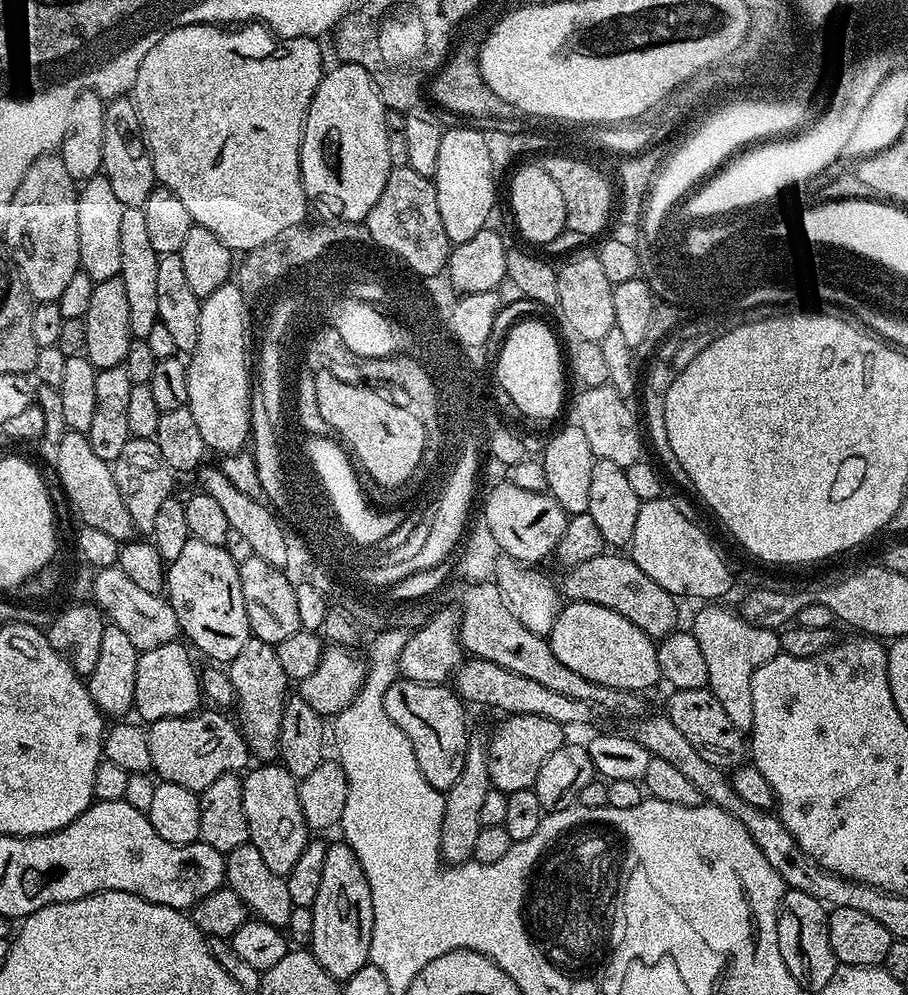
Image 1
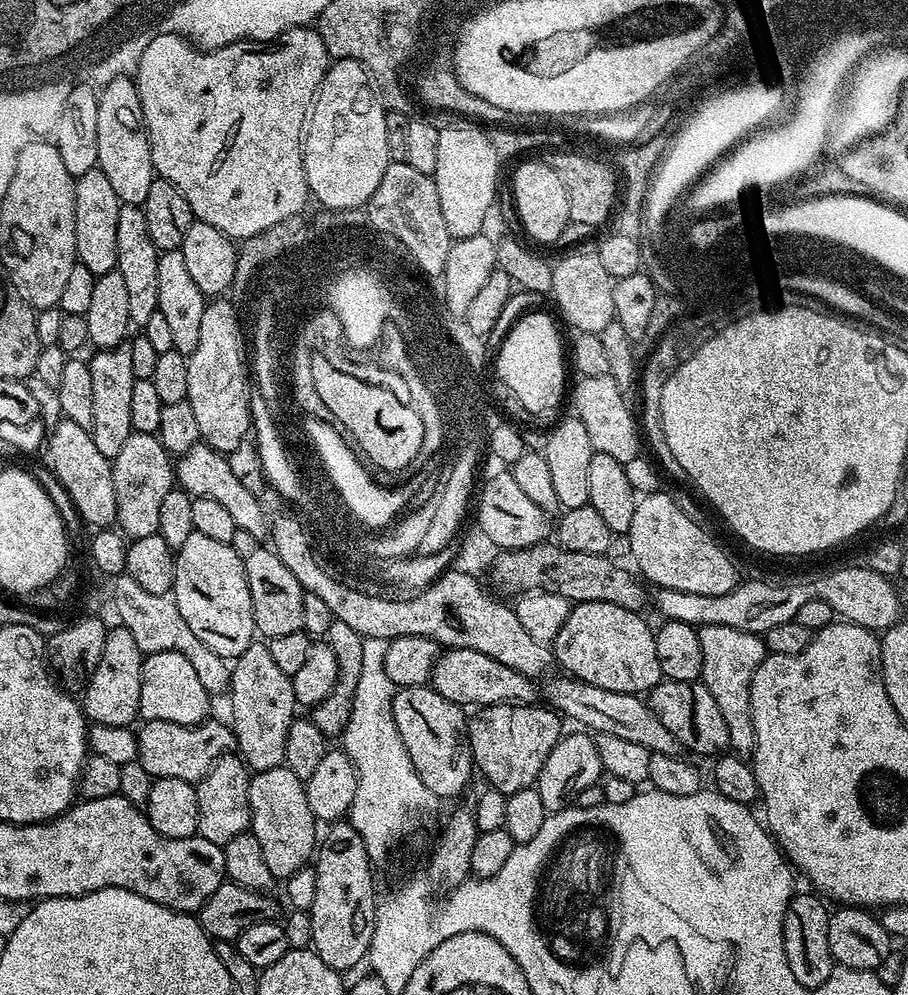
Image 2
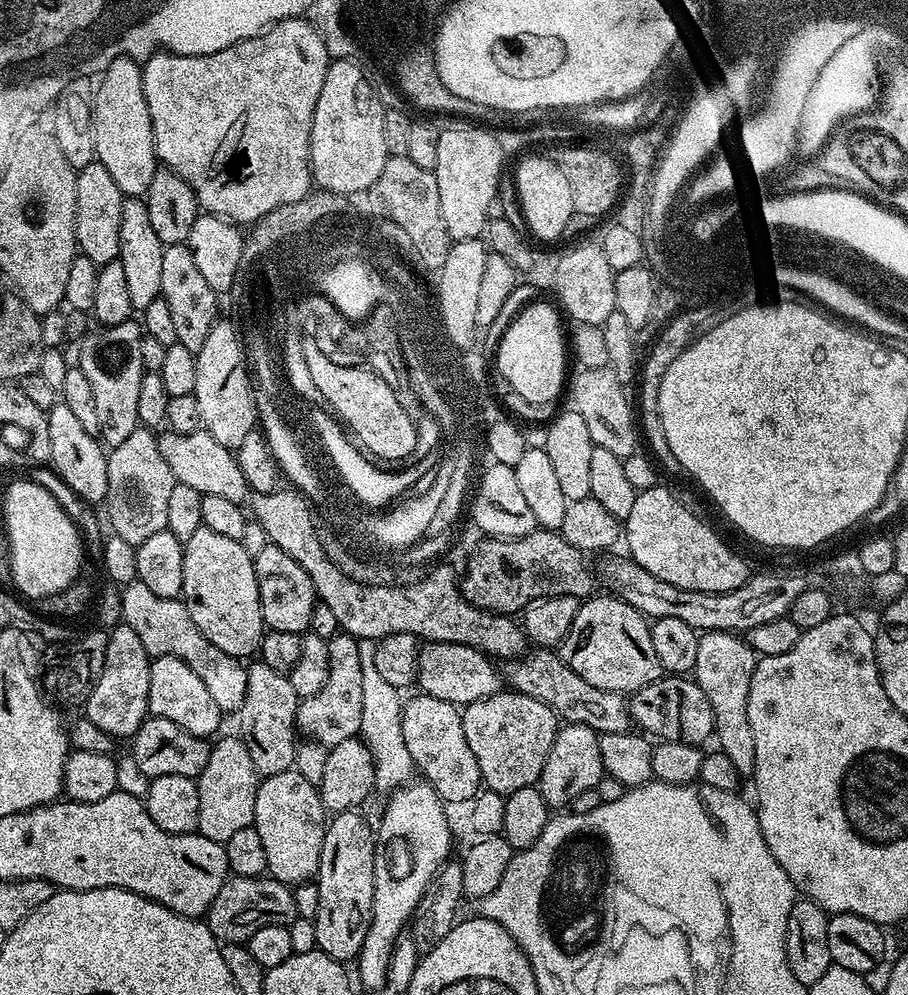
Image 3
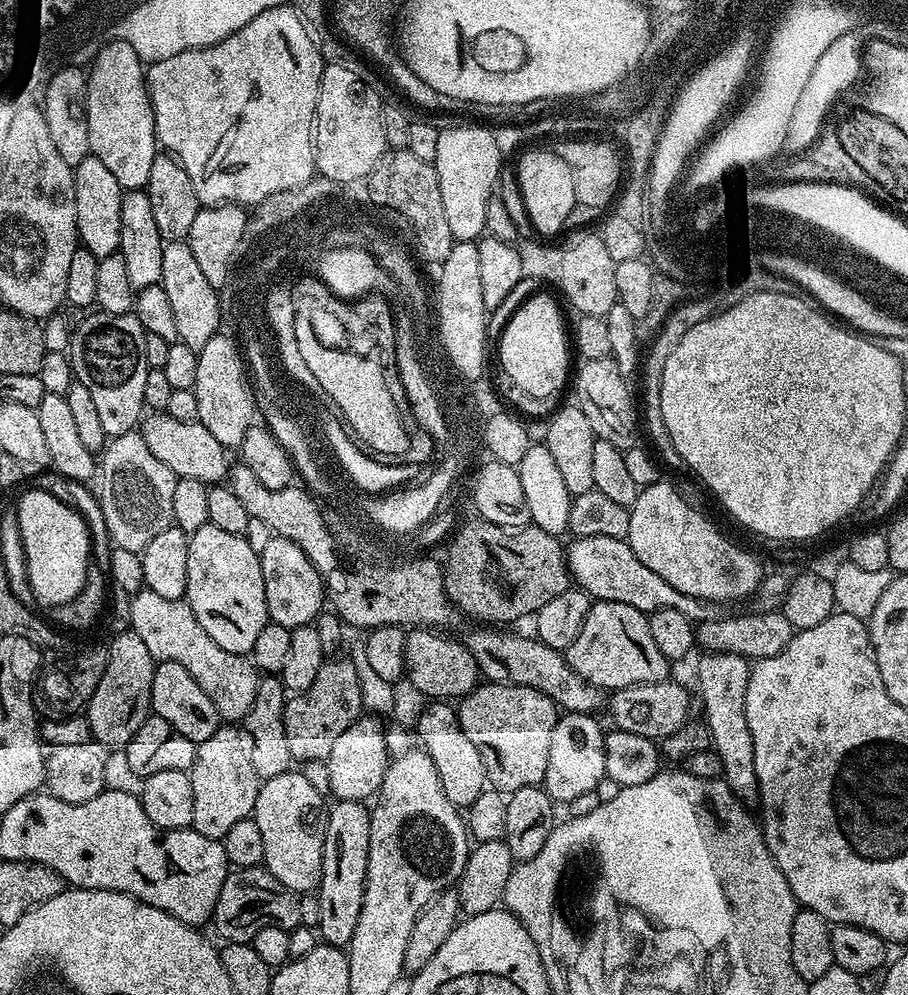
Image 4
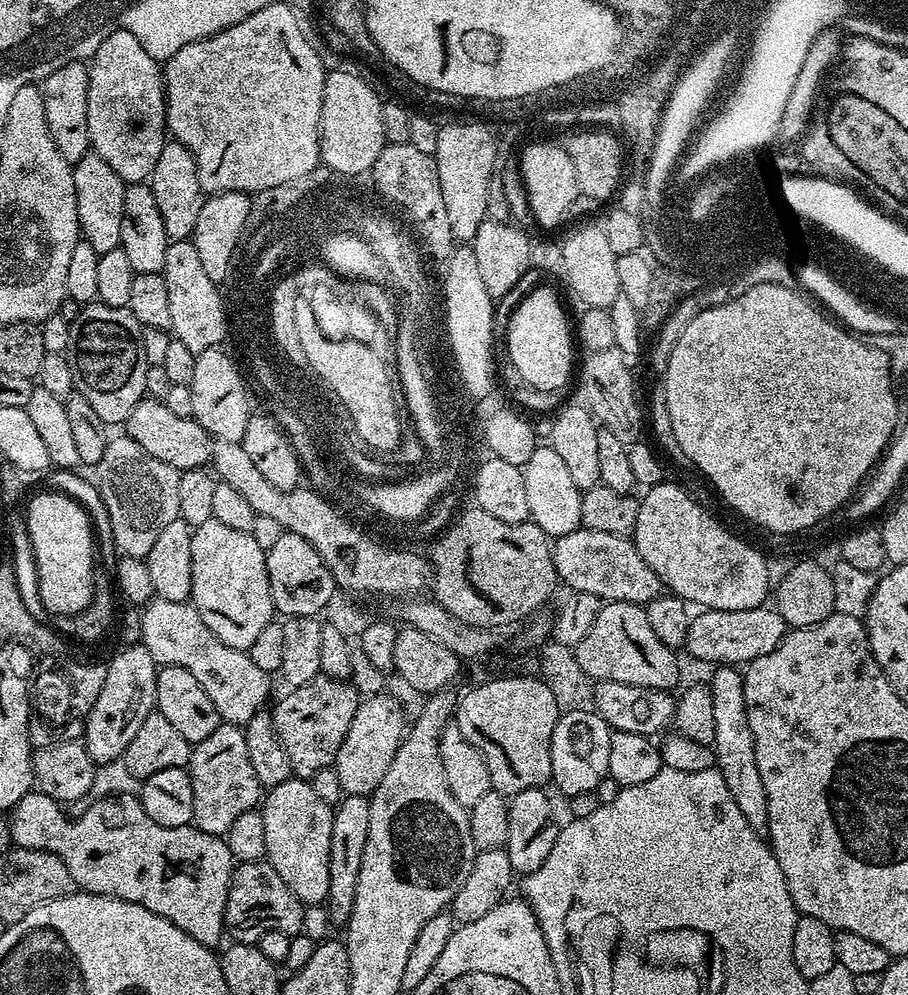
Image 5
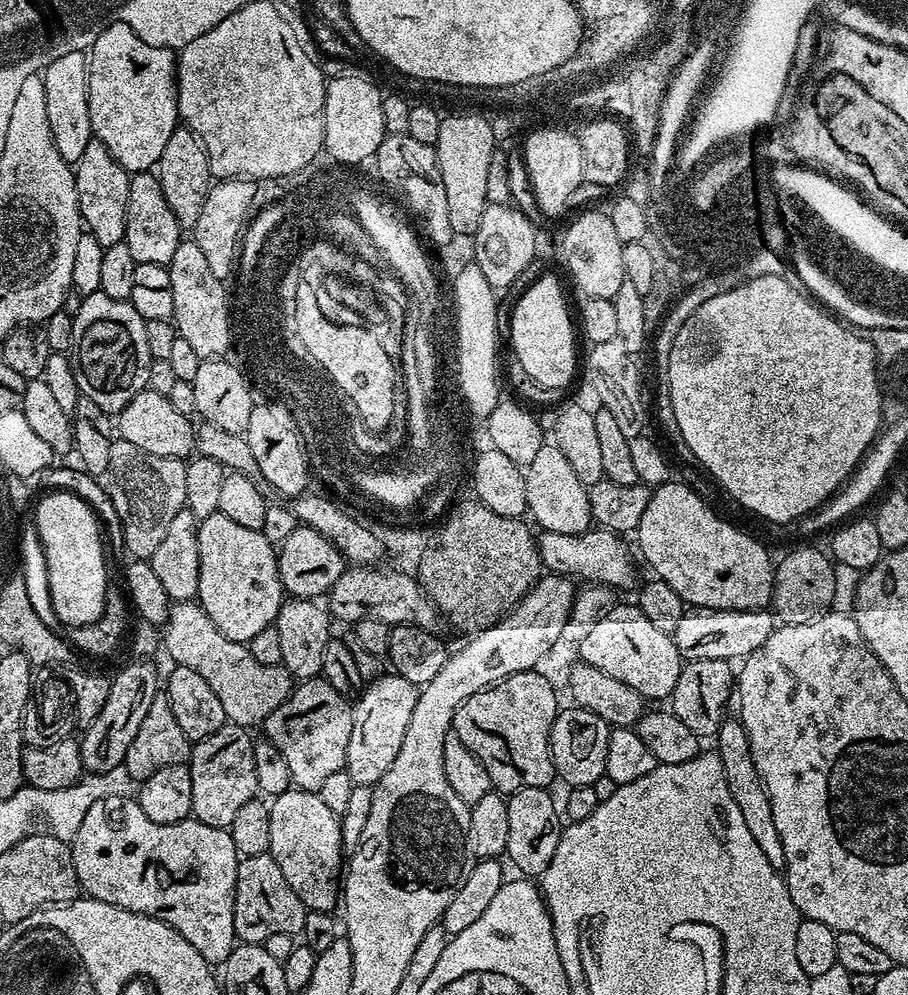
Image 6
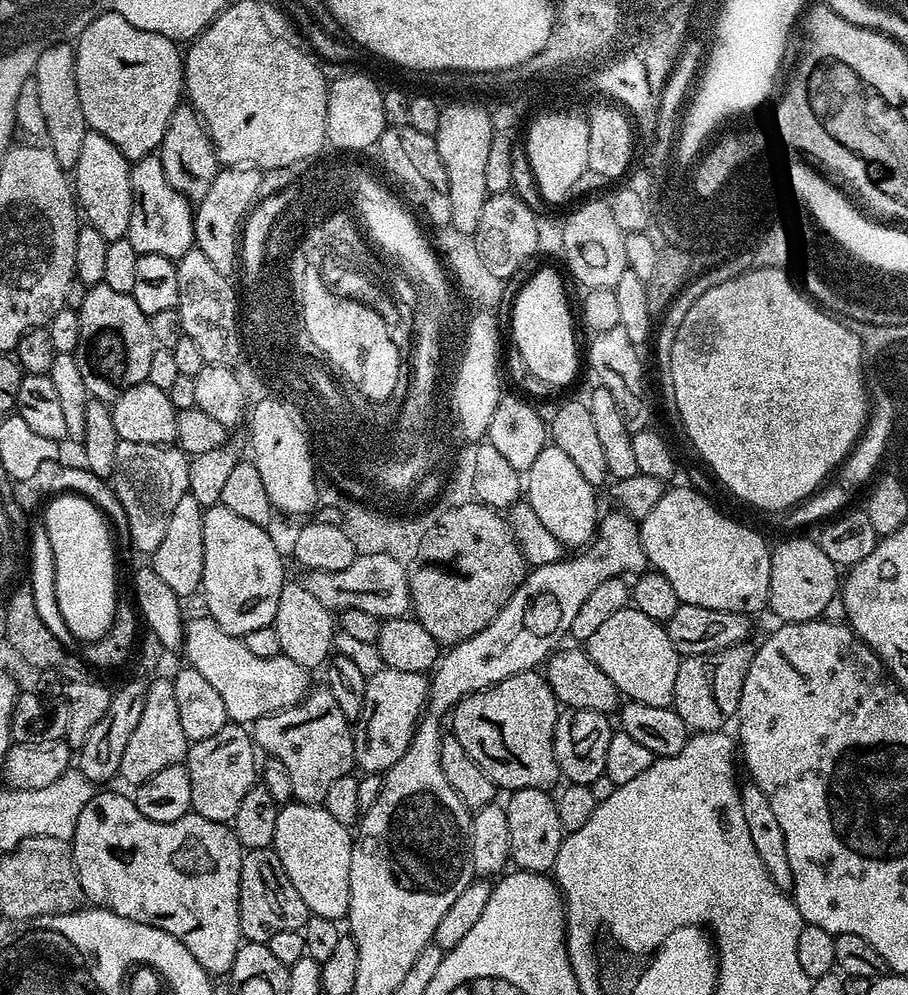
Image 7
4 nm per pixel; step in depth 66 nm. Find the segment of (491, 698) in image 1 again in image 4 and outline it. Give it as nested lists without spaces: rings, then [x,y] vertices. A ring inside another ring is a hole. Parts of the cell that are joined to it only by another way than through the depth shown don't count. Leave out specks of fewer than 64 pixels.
[[[413,627],[406,635],[406,658],[404,659],[404,674],[407,683],[412,683],[424,696],[432,696],[436,702],[452,702],[457,698],[463,698],[469,692],[475,690],[478,681],[481,679],[480,668],[476,665],[476,660],[470,654],[470,650],[459,639],[451,640],[439,631],[431,628]]]

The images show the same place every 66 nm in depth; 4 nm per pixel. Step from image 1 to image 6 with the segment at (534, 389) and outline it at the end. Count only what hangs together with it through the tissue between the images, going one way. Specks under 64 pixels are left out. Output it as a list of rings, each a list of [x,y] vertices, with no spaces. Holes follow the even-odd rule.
[[[540,276],[524,293],[520,296],[520,301],[512,308],[512,352],[516,355],[516,360],[520,363],[520,368],[533,380],[536,384],[541,384],[544,388],[564,388],[572,379],[575,378],[576,372],[578,376],[578,356],[576,360],[576,336],[578,340],[578,332],[574,327],[574,316],[568,313],[568,300],[564,297],[564,288],[560,285],[560,280],[556,276]]]

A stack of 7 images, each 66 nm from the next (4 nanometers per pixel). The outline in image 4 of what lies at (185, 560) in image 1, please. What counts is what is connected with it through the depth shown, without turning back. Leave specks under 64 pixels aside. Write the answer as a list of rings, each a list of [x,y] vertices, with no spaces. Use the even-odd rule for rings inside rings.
[[[210,523],[204,524],[188,537],[184,595],[190,610],[194,610],[194,618],[202,622],[202,630],[206,630],[206,634],[210,634],[210,638],[214,638],[214,642],[218,642],[222,650],[230,650],[239,656],[251,653],[254,638],[258,638],[262,626],[270,623],[266,606],[266,586],[262,582],[260,553],[250,546],[245,535],[230,534],[230,530],[222,530]]]

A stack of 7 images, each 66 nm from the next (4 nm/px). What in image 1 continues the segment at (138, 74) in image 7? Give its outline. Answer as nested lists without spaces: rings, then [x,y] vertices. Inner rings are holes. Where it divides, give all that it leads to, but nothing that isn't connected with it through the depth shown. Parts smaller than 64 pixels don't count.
[[[112,98],[104,105],[102,162],[104,163],[102,174],[110,182],[118,202],[122,202],[125,208],[143,208],[146,198],[150,198],[158,181],[148,153],[148,143],[144,140],[138,110],[131,99]]]

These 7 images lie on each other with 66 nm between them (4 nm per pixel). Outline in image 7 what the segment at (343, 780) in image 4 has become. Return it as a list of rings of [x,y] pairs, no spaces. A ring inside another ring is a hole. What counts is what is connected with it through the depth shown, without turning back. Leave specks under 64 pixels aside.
[[[384,668],[367,679],[362,714],[354,722],[355,767],[361,773],[383,774],[406,754],[416,725],[428,707],[430,680],[425,673]]]

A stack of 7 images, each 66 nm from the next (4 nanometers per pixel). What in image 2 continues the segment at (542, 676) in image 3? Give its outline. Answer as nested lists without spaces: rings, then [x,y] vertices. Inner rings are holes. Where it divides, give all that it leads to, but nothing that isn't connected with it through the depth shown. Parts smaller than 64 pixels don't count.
[[[559,674],[553,680],[545,679],[542,684],[542,696],[547,707],[555,710],[561,717],[573,720],[573,725],[584,727],[593,733],[617,735],[618,738],[629,739],[640,746],[646,746],[649,752],[677,755],[680,747],[677,740],[648,709],[647,703],[639,695],[631,692],[615,692],[602,690],[602,686],[594,686],[576,679],[575,676]]]

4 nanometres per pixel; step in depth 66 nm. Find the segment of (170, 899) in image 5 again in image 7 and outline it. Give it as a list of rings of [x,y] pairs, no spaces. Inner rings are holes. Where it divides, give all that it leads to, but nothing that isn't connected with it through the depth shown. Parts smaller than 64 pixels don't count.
[[[108,790],[97,791],[96,795],[90,798],[90,802],[86,802],[86,810],[82,810],[82,814],[78,814],[78,826],[70,841],[72,856],[76,859],[76,873],[85,897],[93,905],[110,910],[122,918],[130,918],[134,922],[149,924],[158,930],[166,930],[170,934],[174,934],[174,938],[178,938],[178,942],[182,942],[182,946],[186,946],[186,950],[190,950],[190,954],[194,954],[194,958],[198,958],[200,965],[213,977],[219,978],[223,972],[224,975],[231,973],[236,952],[242,943],[240,923],[238,922],[238,886],[240,885],[242,858],[245,854],[245,849],[240,847],[235,832],[228,824],[210,822],[210,818],[202,818],[195,814],[178,818],[178,822],[154,822],[140,813],[135,799],[131,795],[119,796],[116,792],[104,791]]]

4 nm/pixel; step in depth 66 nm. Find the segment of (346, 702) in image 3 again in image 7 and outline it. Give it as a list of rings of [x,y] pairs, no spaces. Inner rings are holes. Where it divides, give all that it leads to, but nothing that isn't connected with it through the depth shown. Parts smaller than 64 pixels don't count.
[[[326,686],[313,687],[294,706],[253,720],[250,731],[252,743],[265,757],[274,758],[286,766],[293,797],[302,804],[323,805],[330,786],[334,786],[337,778],[349,775],[356,763],[353,725],[346,714],[342,714],[334,694],[330,694]]]

